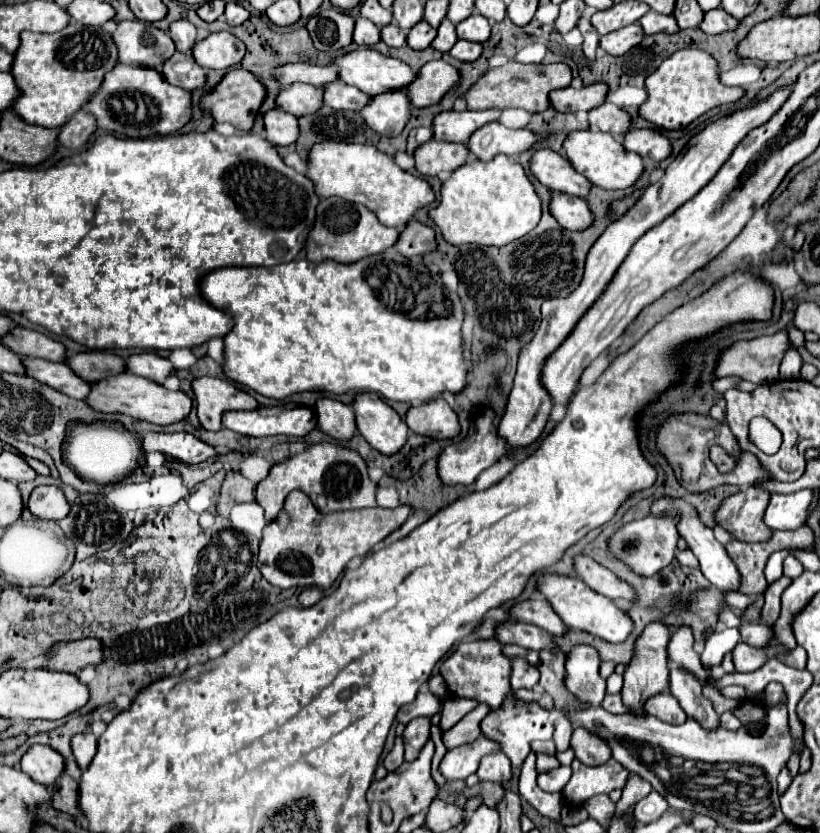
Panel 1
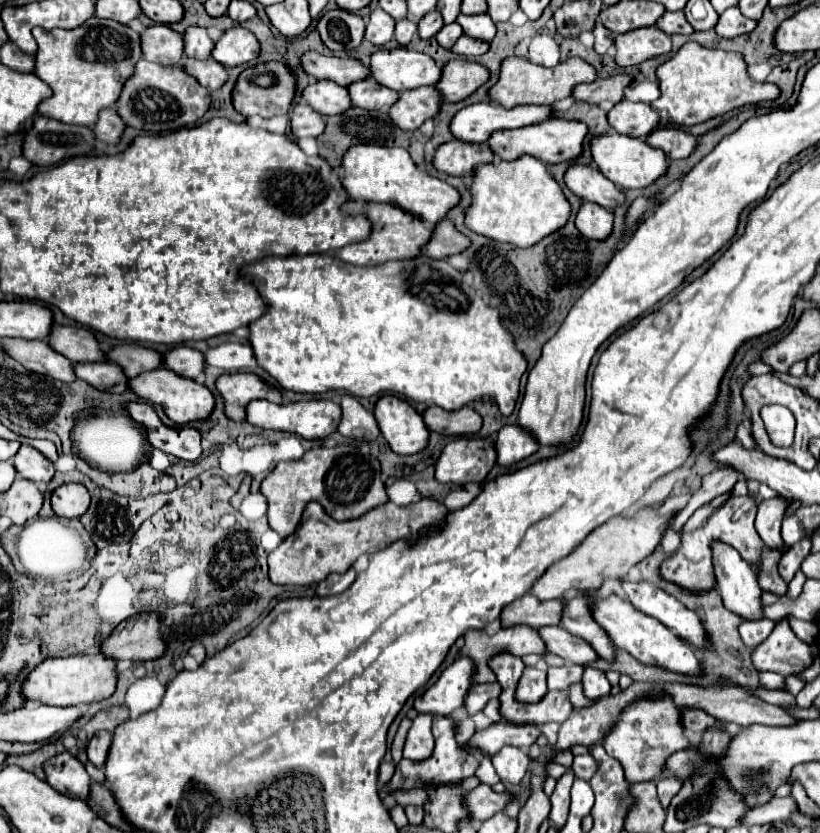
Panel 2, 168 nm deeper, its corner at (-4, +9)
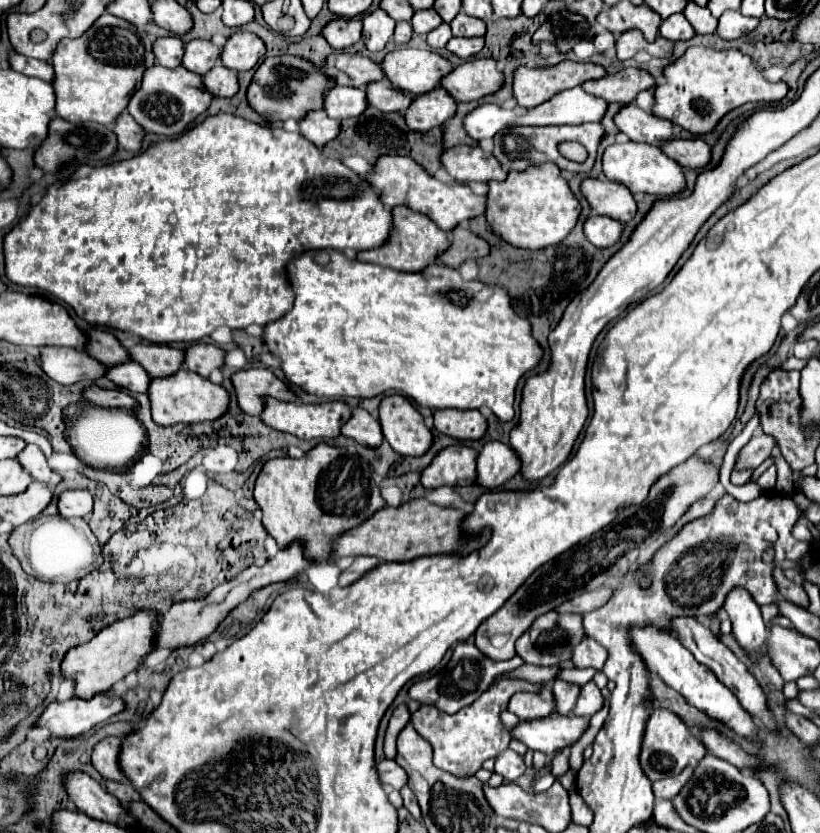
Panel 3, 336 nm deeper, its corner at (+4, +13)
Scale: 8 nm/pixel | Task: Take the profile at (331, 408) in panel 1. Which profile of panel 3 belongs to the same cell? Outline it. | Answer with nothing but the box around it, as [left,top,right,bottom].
[341,407,383,447]

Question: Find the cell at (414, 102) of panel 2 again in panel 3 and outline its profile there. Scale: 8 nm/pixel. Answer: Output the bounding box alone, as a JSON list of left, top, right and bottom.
[403,87,455,131]

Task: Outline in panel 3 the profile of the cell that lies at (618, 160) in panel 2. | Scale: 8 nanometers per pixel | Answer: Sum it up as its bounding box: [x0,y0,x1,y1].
[601,141,685,197]

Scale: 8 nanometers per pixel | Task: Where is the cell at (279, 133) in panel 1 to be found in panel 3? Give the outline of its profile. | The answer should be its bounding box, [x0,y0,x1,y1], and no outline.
[299,109,339,147]

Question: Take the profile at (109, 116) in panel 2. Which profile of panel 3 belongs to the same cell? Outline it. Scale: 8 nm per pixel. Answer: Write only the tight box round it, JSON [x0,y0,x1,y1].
[113,111,143,153]

